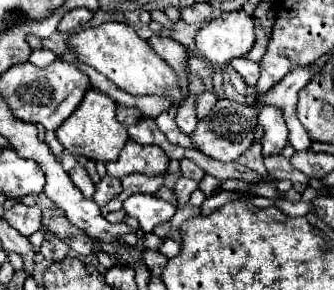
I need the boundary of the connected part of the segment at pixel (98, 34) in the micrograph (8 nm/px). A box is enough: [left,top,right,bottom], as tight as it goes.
[67,22,181,102]

